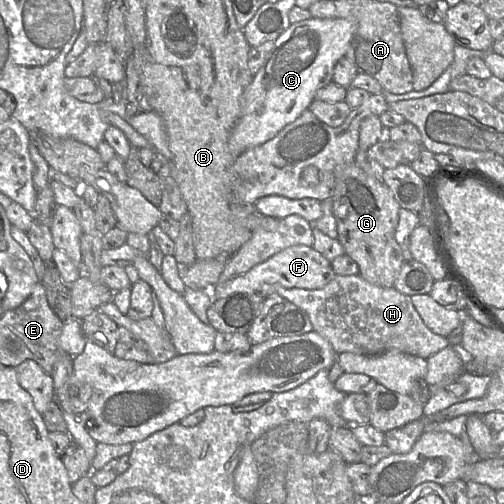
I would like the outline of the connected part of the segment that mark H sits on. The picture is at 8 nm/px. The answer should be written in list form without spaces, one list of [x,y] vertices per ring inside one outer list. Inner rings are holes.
[[[335,275],[326,286],[313,290],[264,284],[259,293],[263,297],[277,294],[305,311],[313,331],[324,337],[337,354],[375,355],[399,350],[428,359],[450,345],[447,337],[434,333],[426,326],[413,306],[411,296],[394,287],[372,284],[359,275]]]

